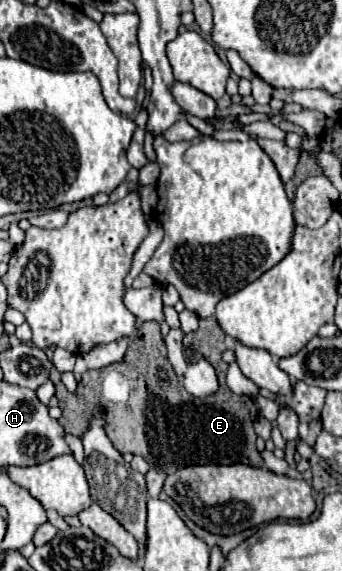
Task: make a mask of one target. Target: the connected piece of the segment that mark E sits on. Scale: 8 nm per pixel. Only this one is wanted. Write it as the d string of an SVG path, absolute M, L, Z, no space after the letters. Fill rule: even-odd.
M214 316L202 318L200 320L200 328L192 334L192 344L200 346L200 350L202 350L200 354L204 354L208 358L218 375L219 390L208 398L208 402L206 400L198 402L192 394L188 394L183 386L180 386L180 382L178 382L178 378L168 362L166 346L162 341L164 341L164 337L160 334L158 322L154 322L154 320L142 322L142 326L136 330L136 336L128 344L124 360L116 362L116 364L108 366L108 368L102 368L102 370L88 370L82 376L76 394L66 394L66 386L60 380L60 372L56 368L52 368L50 370L50 380L56 386L56 398L58 398L60 410L62 410L62 418L58 420L60 426L64 428L65 432L70 432L74 436L82 436L84 428L88 426L88 416L92 416L92 412L102 406L104 414L106 414L106 432L108 432L112 442L116 440L116 444L114 444L116 450L118 452L132 452L132 454L138 454L138 456L146 458L146 462L150 462L150 466L154 466L156 470L160 468L158 472L172 474L178 468L184 468L188 464L212 464L212 462L214 464L236 464L236 462L240 462L240 464L262 468L262 456L256 450L256 432L254 432L254 420L258 416L258 411L254 402L252 402L252 398L232 394L226 384L226 369L228 365L222 360L222 352L226 350L226 344L224 344L224 332L218 326L216 318ZM160 366L164 366L172 374L172 380L168 384L160 384L160 380L156 380L156 376L154 376L156 368L160 368ZM110 372L120 372L122 376L126 376L130 380L130 394L132 396L128 400L112 402L112 400L108 400L108 398L104 398L100 394L100 380L104 380L102 376L110 374Z

